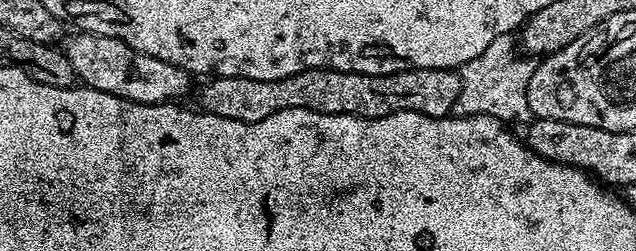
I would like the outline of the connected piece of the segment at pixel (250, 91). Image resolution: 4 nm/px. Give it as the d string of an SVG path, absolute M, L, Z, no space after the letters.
M315 67L272 81L256 81L250 77L212 77L205 83L208 84L200 91L199 103L203 110L211 115L247 123L262 121L262 117L270 117L270 113L278 113L282 109L310 109L331 115L357 115L363 119L413 111L443 119L445 115L453 114L460 92L459 74L446 69L410 69L389 75L363 75Z

